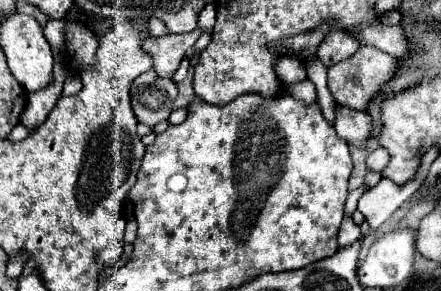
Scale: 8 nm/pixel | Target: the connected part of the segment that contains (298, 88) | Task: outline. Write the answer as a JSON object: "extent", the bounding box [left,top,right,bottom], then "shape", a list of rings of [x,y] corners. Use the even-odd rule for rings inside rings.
{"extent":[290,79,316,105],"shape":[[[304,79],[304,81],[300,81],[300,83],[294,83],[294,85],[290,85],[290,95],[292,95],[294,99],[298,99],[298,101],[310,105],[310,103],[316,101],[314,83],[308,81],[308,79]]]}

